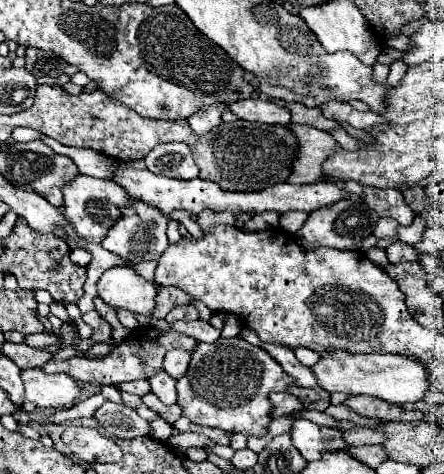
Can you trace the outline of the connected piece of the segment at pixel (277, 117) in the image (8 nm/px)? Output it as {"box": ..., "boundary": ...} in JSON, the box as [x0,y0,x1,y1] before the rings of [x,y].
{"box":[229,96,291,124],"boundary":[[[259,96],[239,100],[229,106],[233,114],[237,114],[241,120],[249,122],[265,122],[265,124],[287,124],[291,120],[291,112],[279,104],[265,102]]]}

